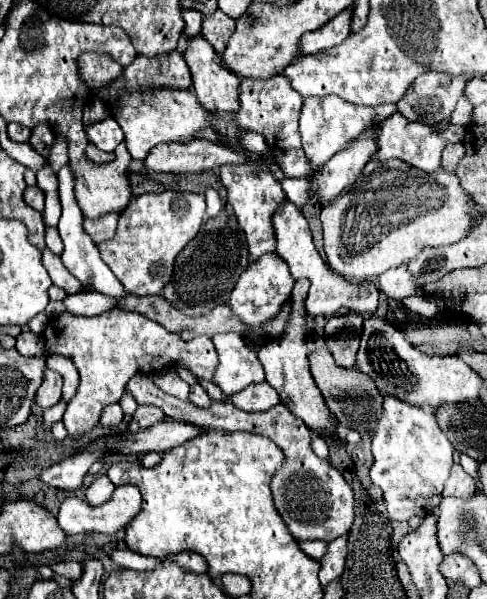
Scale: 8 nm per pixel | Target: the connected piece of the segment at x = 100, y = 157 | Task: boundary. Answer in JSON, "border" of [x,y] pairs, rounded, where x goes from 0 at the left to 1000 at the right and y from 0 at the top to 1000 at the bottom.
{"border":[[[179,244],[179,247],[175,247],[175,260],[179,260],[179,267],[187,267],[187,270],[195,270],[195,274],[228,270],[228,267],[236,264],[236,257],[220,257],[220,254],[195,254],[195,247],[187,247],[187,244]]]}

